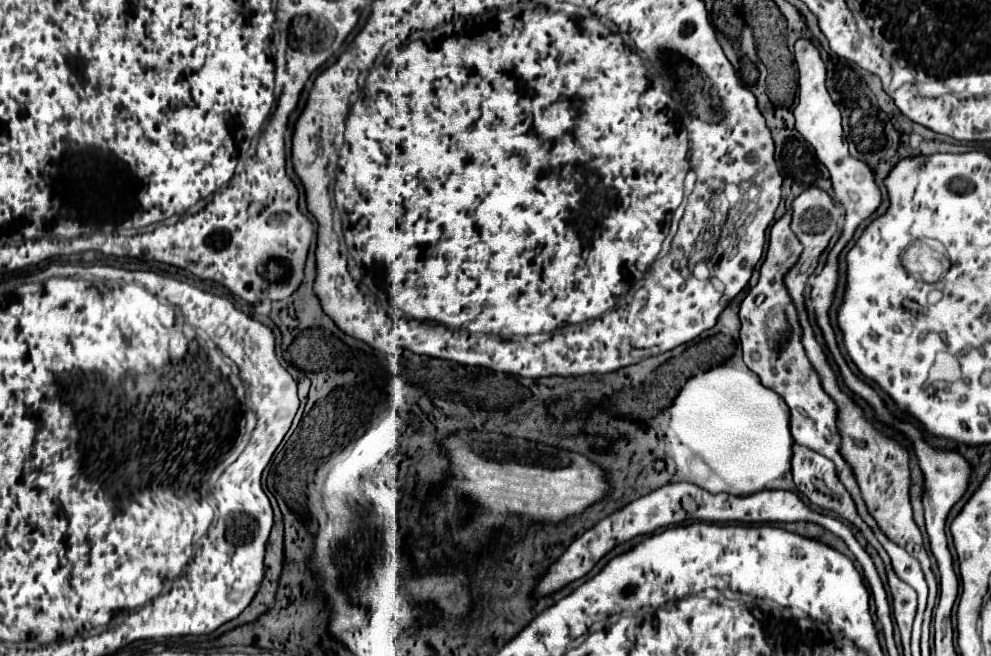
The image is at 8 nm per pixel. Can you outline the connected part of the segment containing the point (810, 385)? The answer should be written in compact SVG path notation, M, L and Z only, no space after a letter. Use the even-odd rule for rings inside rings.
M785 213L773 227L771 227L771 233L769 233L769 247L767 247L767 255L765 255L765 261L761 265L761 271L759 271L759 283L747 293L747 297L743 299L741 303L741 311L739 311L739 317L741 317L741 347L743 347L743 361L745 365L755 371L761 379L761 383L769 389L773 389L775 393L779 393L785 403L789 405L789 411L791 411L791 433L793 433L793 439L795 443L803 445L803 447L809 447L821 455L825 455L827 459L831 459L837 467L837 477L841 479L841 483L845 485L845 489L851 493L855 505L857 505L857 511L861 515L861 519L873 529L875 537L879 539L879 543L885 547L885 551L889 553L891 557L891 563L893 563L893 569L897 573L899 579L903 579L907 585L911 585L921 603L919 605L925 605L925 599L927 599L927 583L925 583L925 577L923 577L923 571L919 567L919 561L915 561L905 549L901 549L899 545L895 545L881 529L879 525L875 523L875 519L869 515L863 499L861 499L861 493L859 493L859 487L855 483L855 477L851 473L851 467L847 465L847 461L843 461L843 457L839 455L839 435L837 435L837 427L835 427L835 403L825 395L825 391L821 389L821 383L819 383L819 377L817 373L811 369L811 365L807 365L807 355L803 351L803 345L799 341L799 323L797 323L797 313L795 313L795 307L791 305L791 299L787 297L787 289L783 289L783 273L799 259L799 253L801 253L801 245L799 245L799 239L791 233L789 229L789 219L791 215ZM781 305L783 309L789 309L789 339L781 341L777 347L771 347L769 345L769 339L767 339L767 319L769 319L769 311L773 307Z

